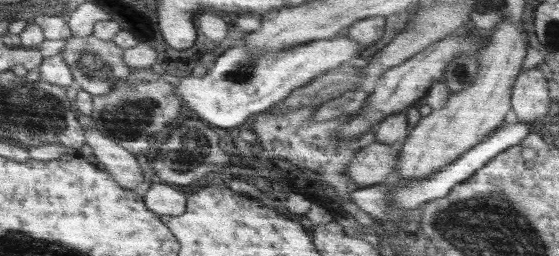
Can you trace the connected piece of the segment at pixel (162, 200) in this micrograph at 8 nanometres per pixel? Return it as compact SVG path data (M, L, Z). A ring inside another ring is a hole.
M154 183L143 187L146 206L156 214L180 216L187 206L187 194L172 188L170 184Z

